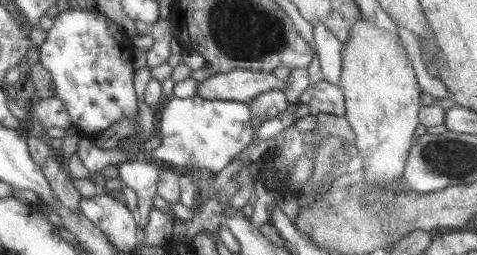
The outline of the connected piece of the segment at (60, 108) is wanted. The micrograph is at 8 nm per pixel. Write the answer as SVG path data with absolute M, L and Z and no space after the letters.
M56 96L35 101L34 108L30 110L30 115L35 122L33 128L57 127L68 129L73 126L65 103Z

